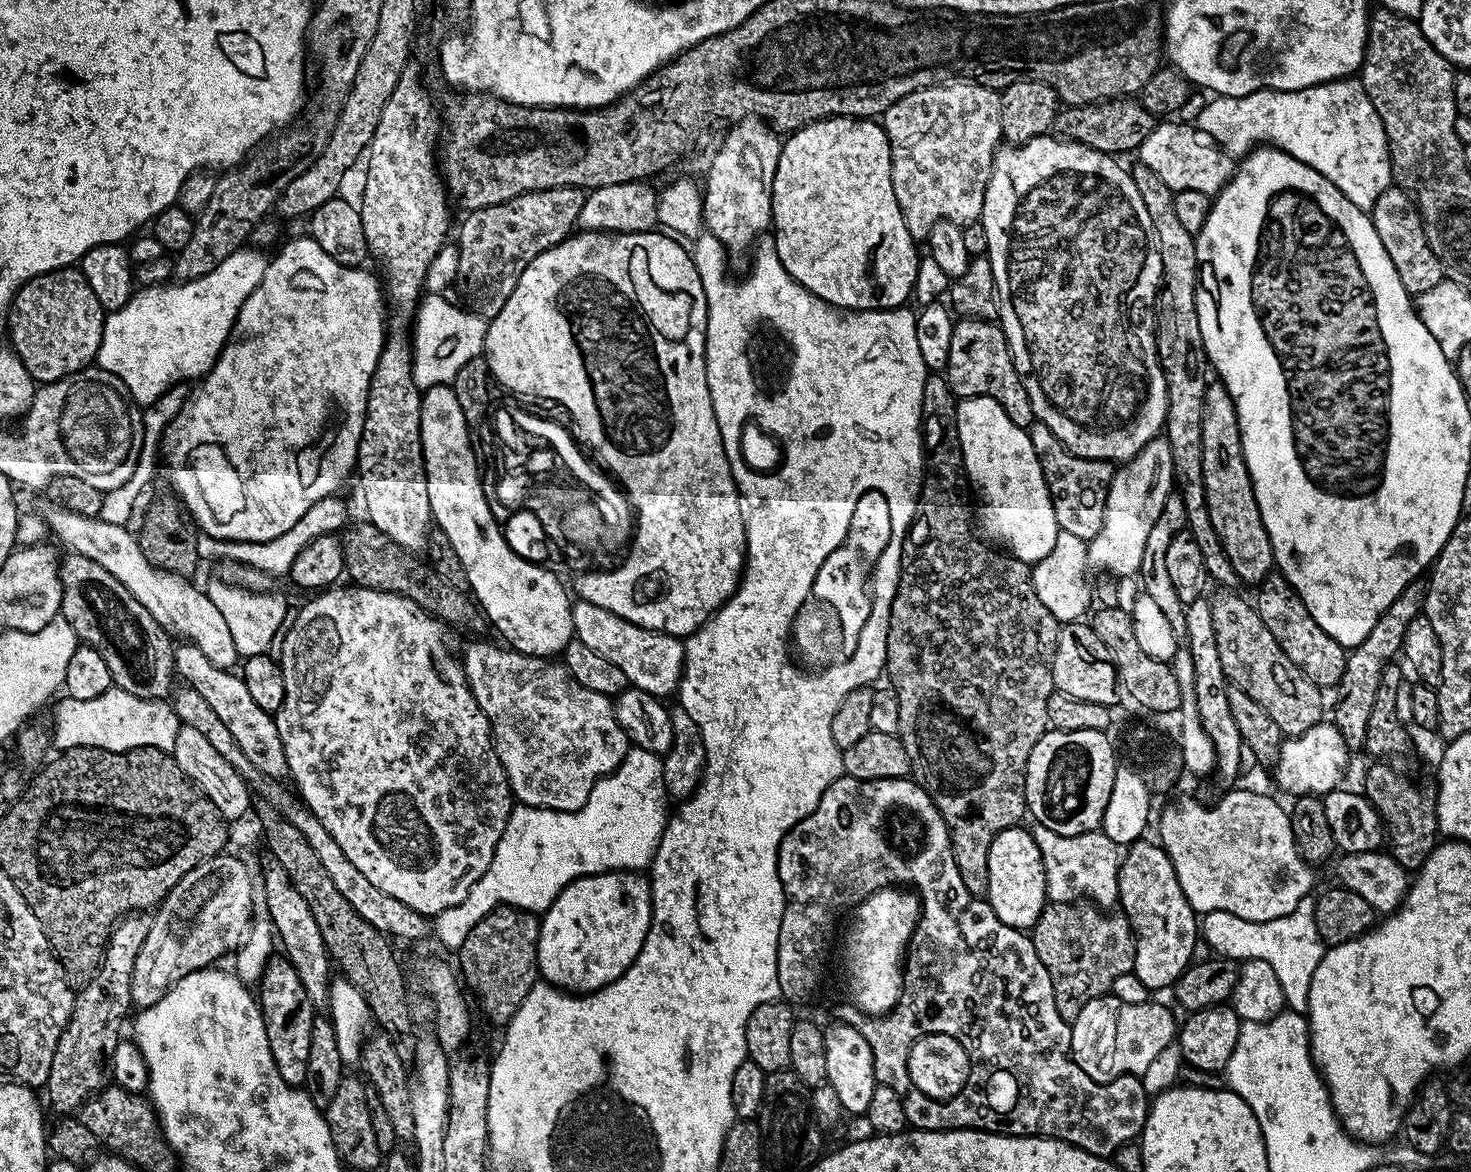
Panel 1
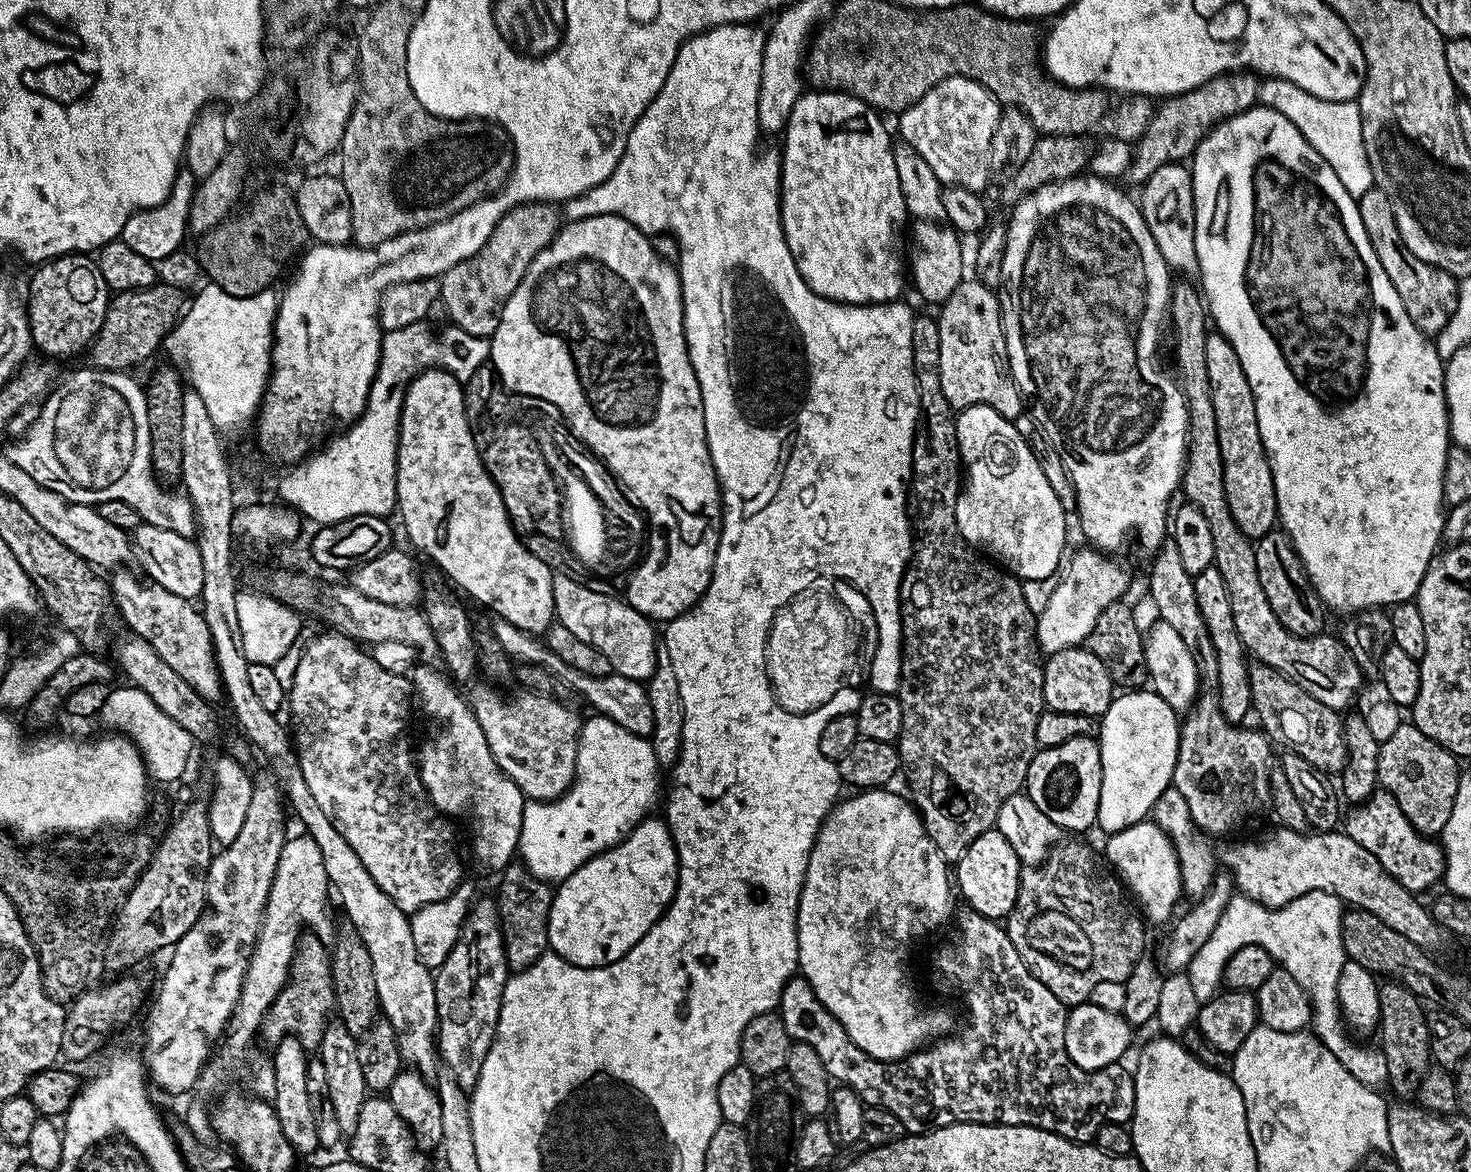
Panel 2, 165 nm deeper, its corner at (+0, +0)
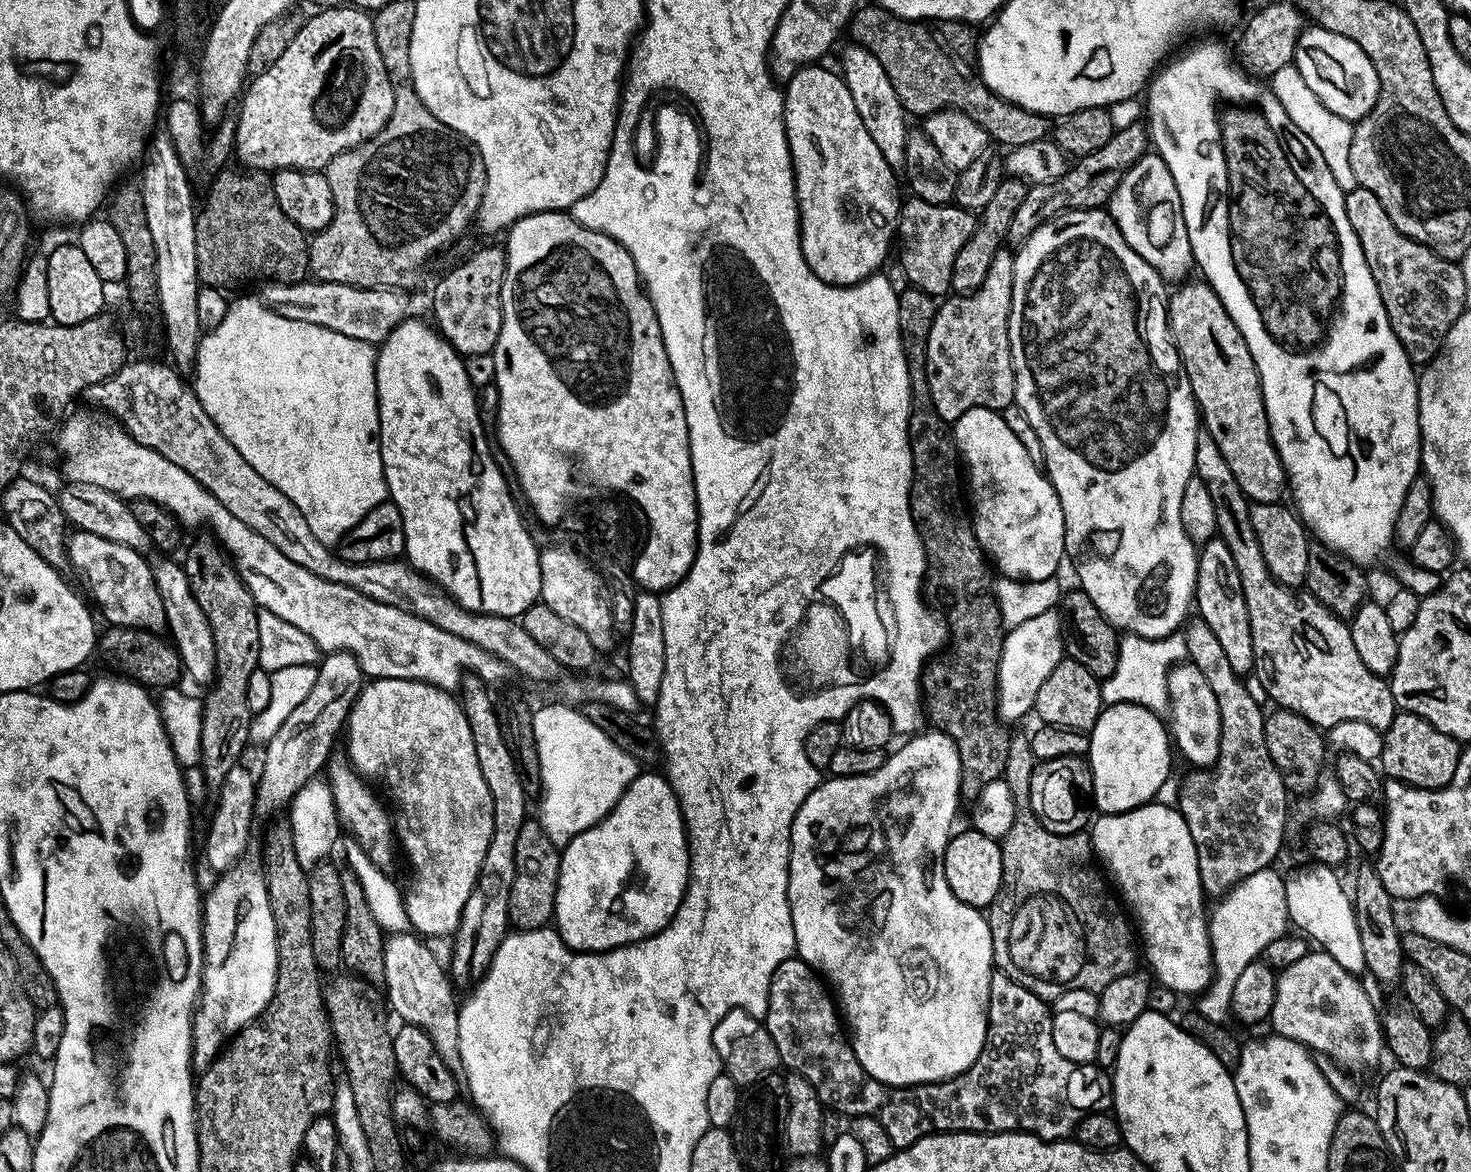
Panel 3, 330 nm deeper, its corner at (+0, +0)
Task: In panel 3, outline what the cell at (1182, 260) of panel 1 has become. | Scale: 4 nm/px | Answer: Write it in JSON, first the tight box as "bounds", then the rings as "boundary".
{"bounds":[1194,431,1398,730],"boundary":[[[1197,431],[1194,462],[1195,475],[1206,482],[1214,501],[1219,539],[1230,546],[1230,555],[1238,565],[1250,614],[1250,638],[1254,638],[1254,676],[1262,682],[1269,701],[1302,714],[1321,730],[1342,722],[1366,722],[1387,730],[1398,711],[1389,681],[1366,670],[1358,650],[1354,650],[1352,629],[1341,617],[1322,606],[1311,592],[1295,592],[1272,577],[1262,558],[1262,546],[1258,546],[1258,534],[1250,523],[1250,501],[1242,494],[1230,466],[1226,466],[1218,442],[1206,431]]]}

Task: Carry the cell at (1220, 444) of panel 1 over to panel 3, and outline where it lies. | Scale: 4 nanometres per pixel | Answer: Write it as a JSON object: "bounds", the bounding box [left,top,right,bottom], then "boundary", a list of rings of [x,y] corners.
{"bounds":[1168,279,1286,504],"boundary":[[[1203,279],[1194,280],[1181,283],[1177,287],[1180,289],[1171,293],[1168,301],[1168,329],[1176,343],[1180,365],[1184,367],[1184,373],[1192,387],[1192,397],[1196,399],[1203,431],[1208,432],[1214,442],[1218,442],[1218,450],[1222,450],[1226,466],[1230,466],[1234,479],[1238,486],[1242,486],[1242,494],[1246,494],[1248,501],[1253,504],[1281,503],[1286,496],[1286,477],[1280,455],[1272,441],[1260,375],[1254,366],[1254,358],[1246,346],[1246,338],[1242,338],[1242,330],[1234,326],[1234,318],[1230,318],[1218,294]]]}

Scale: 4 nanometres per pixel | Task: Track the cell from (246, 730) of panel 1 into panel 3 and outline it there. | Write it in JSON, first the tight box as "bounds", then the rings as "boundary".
{"bounds":[67,530,166,633],"boundary":[[[79,530],[73,531],[67,541],[68,563],[73,569],[76,567],[81,578],[88,583],[88,592],[96,599],[95,607],[98,612],[100,607],[109,625],[146,628],[154,633],[159,633],[165,627],[166,614],[158,594],[156,573],[153,565],[148,565],[141,553],[135,552],[130,546],[110,542],[110,538],[98,538],[98,534]]]}

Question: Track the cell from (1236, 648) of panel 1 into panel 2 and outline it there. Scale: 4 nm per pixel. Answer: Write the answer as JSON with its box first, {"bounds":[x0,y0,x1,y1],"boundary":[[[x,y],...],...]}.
{"bounds":[1248,662,1348,774],"boundary":[[[1259,662],[1248,669],[1252,712],[1260,719],[1259,727],[1273,745],[1285,744],[1285,749],[1297,752],[1310,766],[1325,774],[1339,774],[1348,761],[1348,747],[1344,745],[1344,722],[1337,709],[1318,702],[1302,686],[1286,678],[1278,670]]]}

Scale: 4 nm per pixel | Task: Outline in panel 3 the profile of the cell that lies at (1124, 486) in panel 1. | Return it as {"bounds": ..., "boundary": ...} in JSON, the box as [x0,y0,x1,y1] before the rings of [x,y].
{"bounds":[996,611,1066,721],"boundary":[[[1059,611],[1038,614],[1038,618],[1030,618],[1030,622],[1022,622],[1007,629],[1000,650],[996,679],[996,711],[1001,721],[1020,720],[1035,709],[1042,682],[1050,678],[1050,670],[1054,670],[1054,666],[1058,666],[1065,656],[1066,640],[1062,635],[1062,616]]]}

